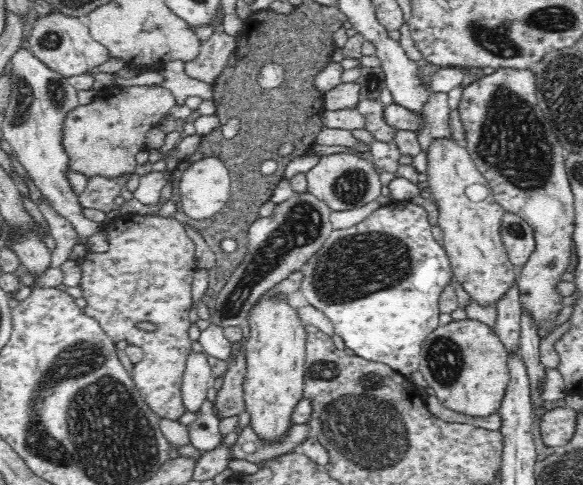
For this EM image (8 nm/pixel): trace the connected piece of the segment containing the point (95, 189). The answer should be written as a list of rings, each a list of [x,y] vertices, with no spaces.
[[[132,173],[122,174],[116,178],[105,176],[88,178],[84,191],[79,194],[79,205],[83,208],[102,210],[105,213],[117,208],[114,198],[120,196],[120,191],[125,188],[131,175]]]

